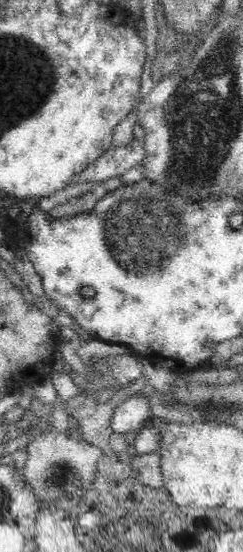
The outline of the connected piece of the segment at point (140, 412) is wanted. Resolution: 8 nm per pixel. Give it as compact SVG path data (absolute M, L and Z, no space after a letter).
M147 393L135 394L121 402L115 409L110 421L113 431L123 435L141 429L144 422L152 420L151 406Z

